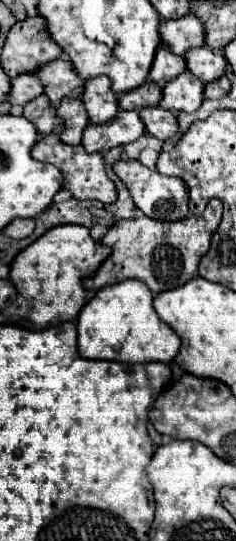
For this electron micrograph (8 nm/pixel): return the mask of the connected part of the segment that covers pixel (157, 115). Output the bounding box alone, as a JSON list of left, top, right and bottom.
[139,107,177,141]

